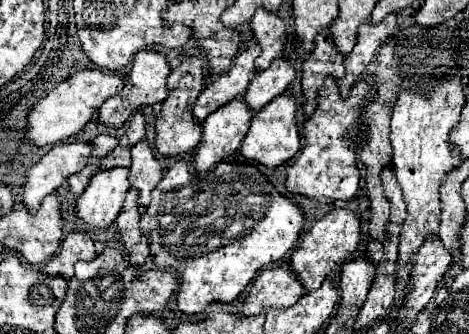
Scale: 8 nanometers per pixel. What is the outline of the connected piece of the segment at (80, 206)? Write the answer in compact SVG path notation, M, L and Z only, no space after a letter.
M110 168L100 170L84 190L84 194L76 202L78 218L82 218L90 226L106 228L116 222L126 192L130 188L128 182L130 168Z

